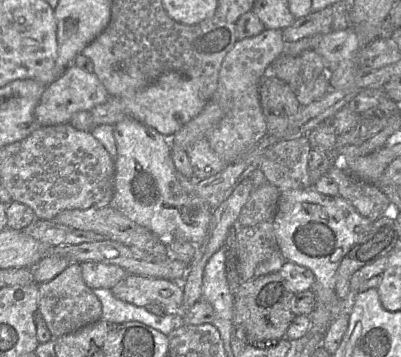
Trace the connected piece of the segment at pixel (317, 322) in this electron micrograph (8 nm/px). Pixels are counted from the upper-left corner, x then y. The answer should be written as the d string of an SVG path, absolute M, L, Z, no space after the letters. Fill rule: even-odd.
M315 188L282 190L276 213L272 219L278 249L287 261L310 269L315 281L311 290L315 295L313 311L308 315L310 326L307 333L326 334L332 320L338 316L338 297L335 293L335 275L342 258L359 243L371 230L373 222L362 216L346 199L319 193Z

